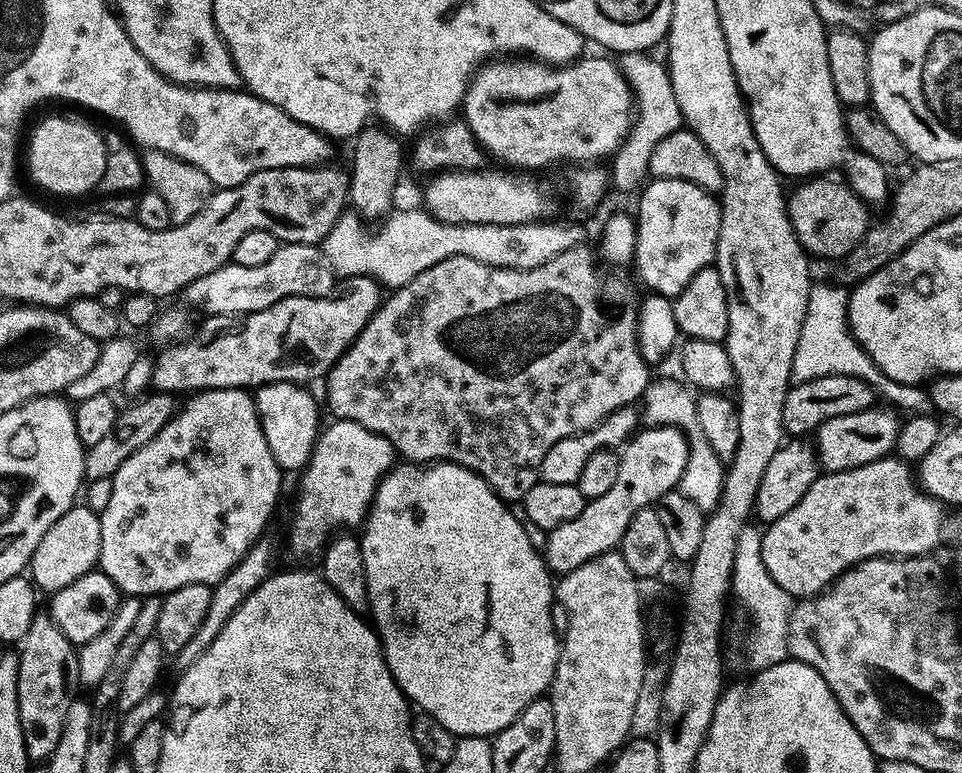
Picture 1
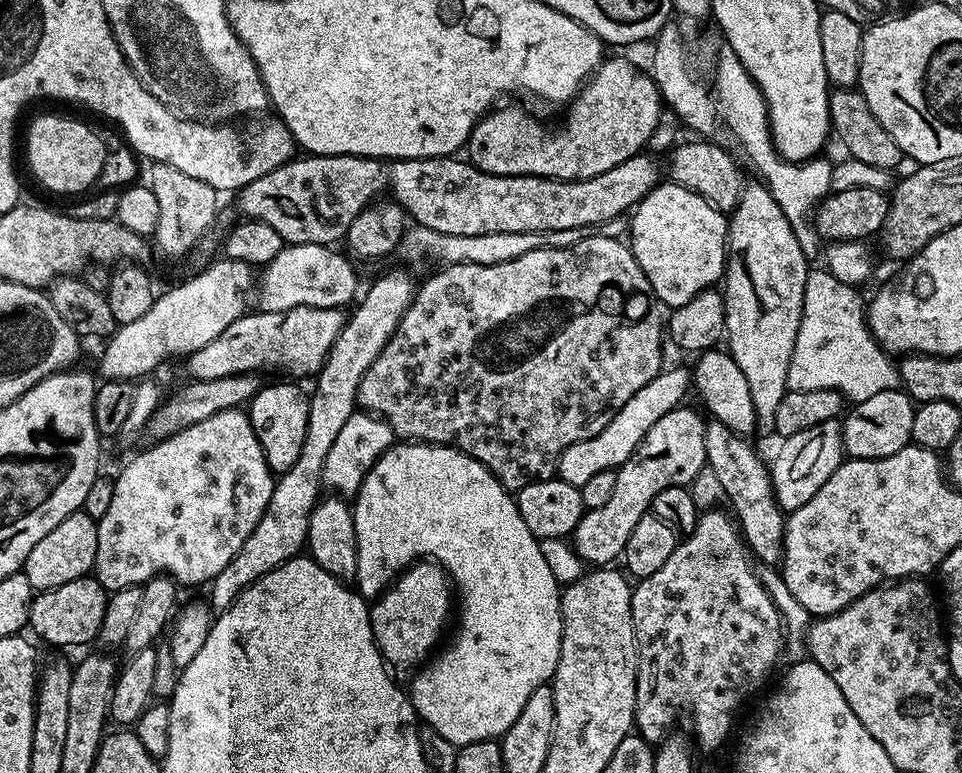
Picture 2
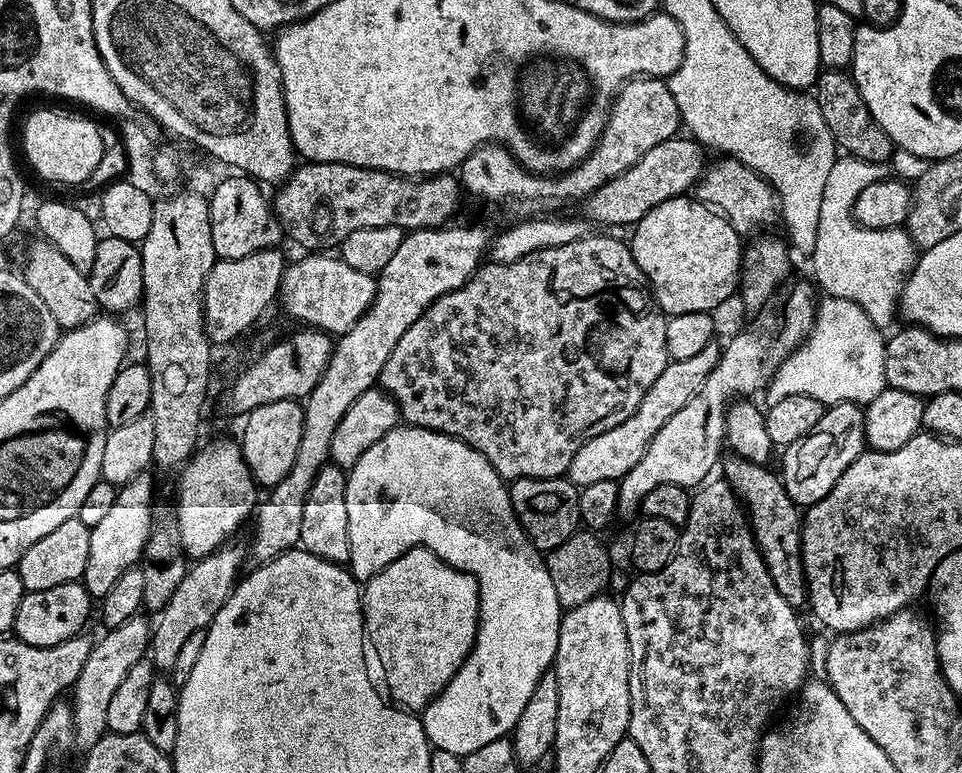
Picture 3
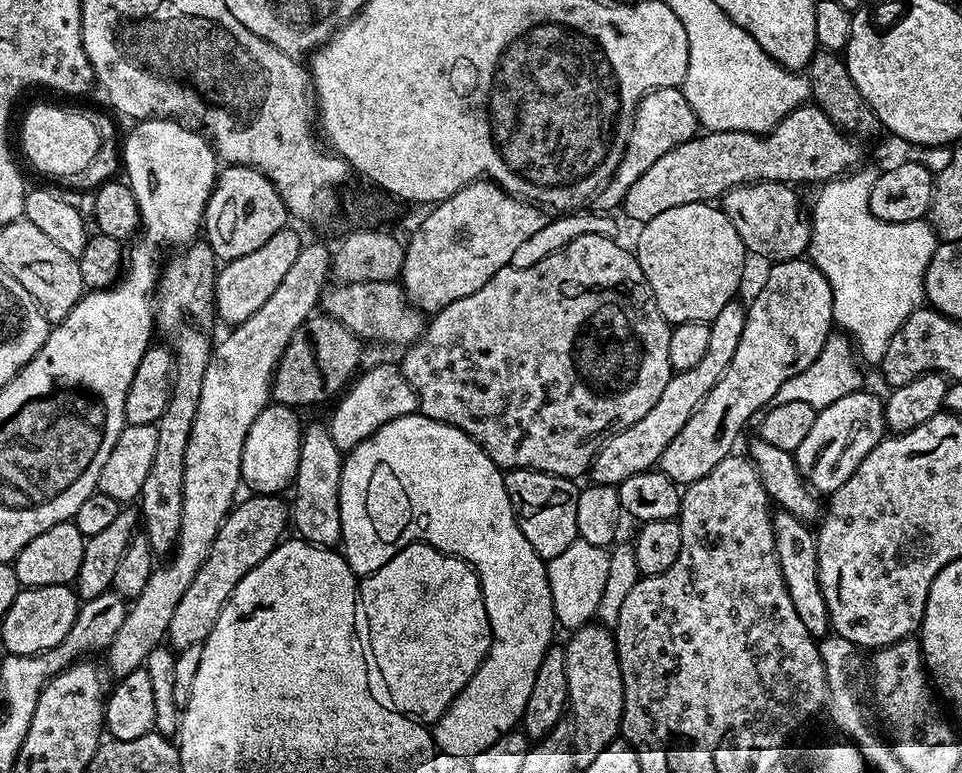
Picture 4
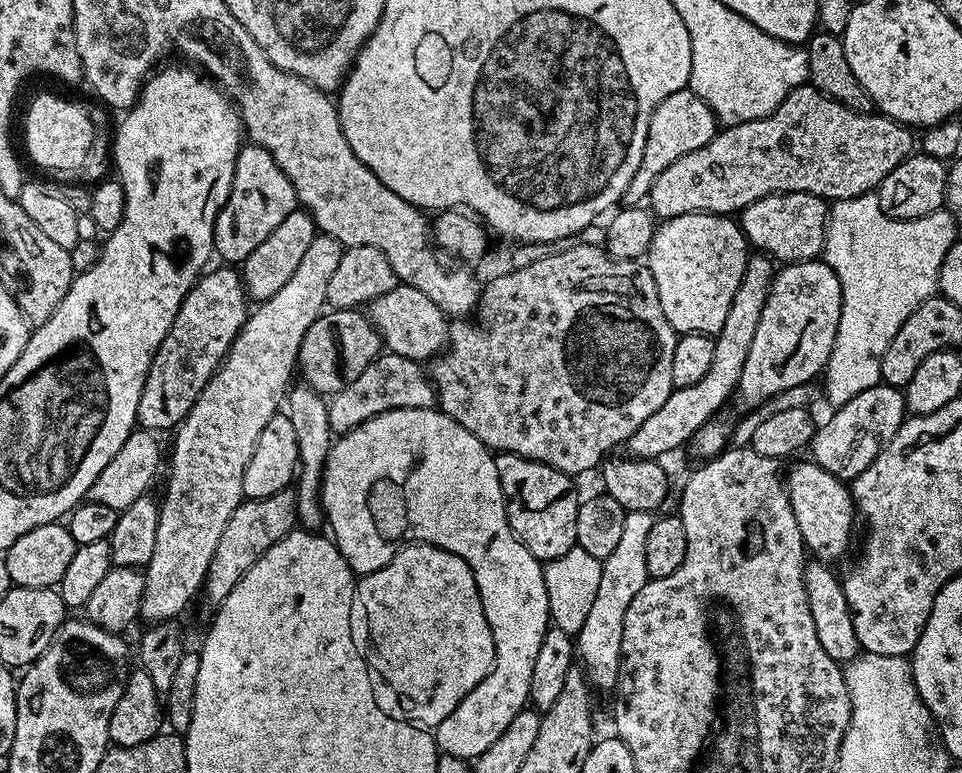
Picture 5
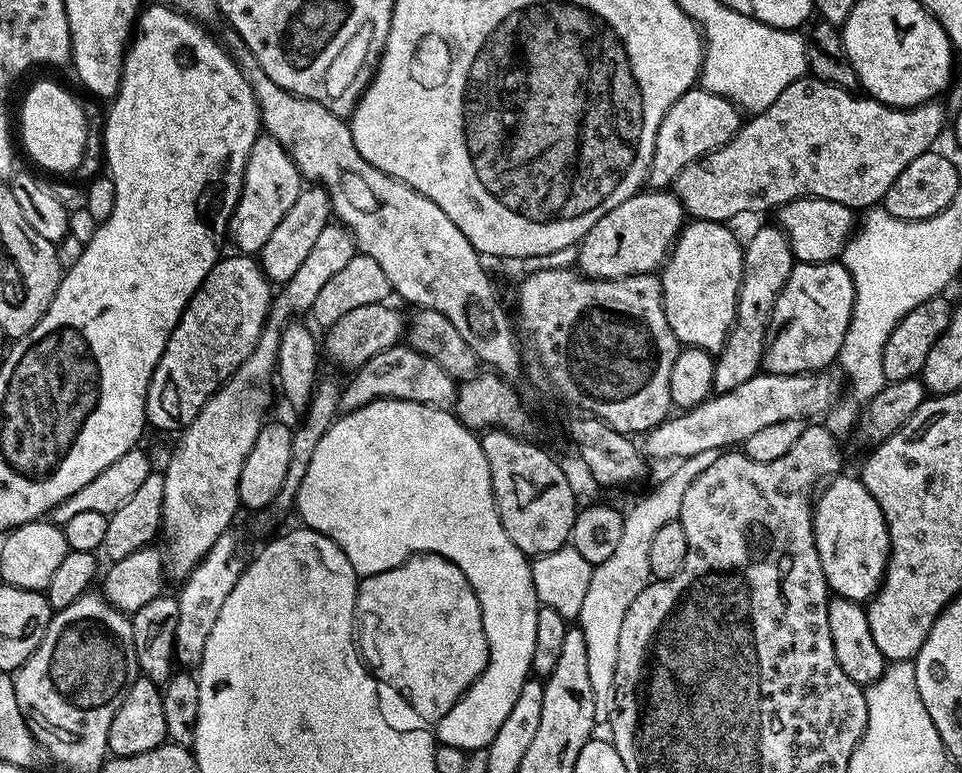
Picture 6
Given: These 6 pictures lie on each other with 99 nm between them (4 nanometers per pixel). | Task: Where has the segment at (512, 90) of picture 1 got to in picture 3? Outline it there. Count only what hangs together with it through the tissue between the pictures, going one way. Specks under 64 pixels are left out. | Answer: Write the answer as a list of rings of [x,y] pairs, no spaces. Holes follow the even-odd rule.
[[[638,76],[621,86],[612,110],[608,113],[608,121],[600,140],[589,156],[569,172],[555,178],[530,173],[513,158],[507,148],[489,142],[481,144],[462,161],[458,179],[467,195],[469,192],[488,204],[501,204],[506,211],[513,212],[516,218],[528,218],[543,213],[540,212],[543,208],[560,208],[575,200],[587,200],[598,190],[598,186],[630,170],[630,166],[634,166],[634,162],[638,162],[646,150],[658,146],[658,142],[671,140],[681,128],[678,102],[674,102],[674,94],[670,94],[667,83],[655,76]]]

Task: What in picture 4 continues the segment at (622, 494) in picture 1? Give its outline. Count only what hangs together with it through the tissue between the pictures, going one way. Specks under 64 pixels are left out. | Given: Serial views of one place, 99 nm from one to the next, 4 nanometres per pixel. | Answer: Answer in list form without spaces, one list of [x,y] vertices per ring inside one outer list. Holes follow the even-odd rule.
[[[808,258],[778,260],[769,268],[764,285],[757,290],[752,305],[747,305],[746,326],[726,374],[718,378],[714,390],[690,414],[690,422],[674,434],[674,442],[662,450],[659,471],[676,484],[692,484],[710,474],[722,458],[733,455],[732,447],[740,431],[749,427],[751,415],[766,406],[794,374],[802,374],[833,335],[831,286],[821,270]]]

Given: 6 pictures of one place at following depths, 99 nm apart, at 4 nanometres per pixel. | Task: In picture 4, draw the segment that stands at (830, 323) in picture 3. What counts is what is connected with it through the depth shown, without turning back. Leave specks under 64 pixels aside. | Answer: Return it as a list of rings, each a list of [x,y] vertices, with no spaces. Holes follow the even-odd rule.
[[[833,334],[822,346],[822,352],[818,354],[818,358],[814,358],[814,362],[810,362],[810,366],[806,366],[802,374],[794,374],[790,382],[784,383],[778,389],[778,394],[774,394],[770,402],[766,402],[766,406],[751,415],[749,423],[758,426],[766,413],[784,405],[785,402],[807,402],[809,406],[819,410],[830,406],[830,402],[838,402],[838,398],[846,398],[846,394],[861,391],[863,384],[860,383],[863,382],[864,376],[860,373],[860,368],[862,369],[862,364],[852,340],[844,334]]]

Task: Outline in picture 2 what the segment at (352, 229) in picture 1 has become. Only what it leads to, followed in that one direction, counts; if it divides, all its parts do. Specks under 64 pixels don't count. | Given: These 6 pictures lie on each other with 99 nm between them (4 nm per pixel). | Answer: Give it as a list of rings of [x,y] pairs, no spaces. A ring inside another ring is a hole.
[[[412,226],[404,233],[400,240],[398,256],[404,260],[440,260],[444,256],[443,263],[450,264],[497,264],[498,262],[510,262],[514,258],[522,258],[522,254],[530,254],[530,250],[539,248],[565,248],[567,244],[577,244],[582,238],[590,235],[589,229],[578,230],[554,230],[553,232],[527,232],[526,234],[474,234],[463,236],[462,234],[438,234],[438,230],[426,230],[419,226]]]

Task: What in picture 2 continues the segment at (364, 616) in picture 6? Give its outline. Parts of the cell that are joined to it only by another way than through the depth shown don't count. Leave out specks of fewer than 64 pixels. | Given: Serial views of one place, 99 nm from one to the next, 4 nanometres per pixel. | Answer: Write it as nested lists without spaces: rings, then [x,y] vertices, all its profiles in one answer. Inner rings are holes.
[[[417,562],[412,567],[404,569],[379,596],[371,601],[372,635],[376,639],[376,647],[380,649],[385,661],[393,667],[423,665],[445,639],[444,627],[448,624],[448,615],[451,612],[453,615],[454,588],[448,573],[435,562]]]

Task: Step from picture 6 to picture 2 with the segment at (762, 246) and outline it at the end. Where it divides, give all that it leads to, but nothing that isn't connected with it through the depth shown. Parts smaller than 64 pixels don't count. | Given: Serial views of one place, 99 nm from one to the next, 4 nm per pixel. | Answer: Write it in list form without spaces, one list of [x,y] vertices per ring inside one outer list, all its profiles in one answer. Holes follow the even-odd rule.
[[[687,367],[672,368],[669,372],[668,369],[661,371],[659,376],[646,382],[646,386],[642,386],[642,390],[638,390],[638,394],[634,394],[634,398],[630,398],[630,402],[626,402],[626,406],[622,406],[622,410],[618,410],[618,414],[610,418],[610,422],[606,422],[604,429],[594,434],[594,438],[586,438],[582,442],[566,446],[566,450],[562,450],[562,454],[556,459],[556,476],[579,489],[590,482],[594,474],[602,474],[602,470],[621,468],[630,458],[630,454],[638,450],[650,426],[654,426],[658,418],[666,418],[670,410],[685,403],[684,395],[687,392],[690,392],[690,372]]]

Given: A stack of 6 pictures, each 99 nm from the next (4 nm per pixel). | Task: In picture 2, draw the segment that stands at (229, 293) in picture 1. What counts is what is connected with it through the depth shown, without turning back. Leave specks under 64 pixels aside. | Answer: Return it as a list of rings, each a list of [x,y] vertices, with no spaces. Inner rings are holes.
[[[290,244],[284,247],[278,258],[263,265],[261,272],[264,273],[261,276],[259,273],[259,311],[277,312],[290,310],[294,306],[344,308],[351,305],[358,296],[356,272],[352,269],[353,261],[343,251],[340,253],[335,252],[336,250],[335,247],[326,244]]]

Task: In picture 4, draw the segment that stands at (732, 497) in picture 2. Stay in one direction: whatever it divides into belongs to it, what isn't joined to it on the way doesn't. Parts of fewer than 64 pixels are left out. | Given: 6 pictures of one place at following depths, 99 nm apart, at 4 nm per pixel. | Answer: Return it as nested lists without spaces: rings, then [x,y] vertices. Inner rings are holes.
[[[783,510],[773,515],[772,525],[774,526],[774,546],[778,554],[778,566],[782,566],[782,578],[786,582],[790,602],[794,602],[794,610],[798,610],[798,619],[802,621],[802,626],[806,626],[806,630],[810,630],[812,636],[823,638],[829,635],[830,625],[826,598],[822,596],[822,586],[818,582],[816,533],[805,521],[794,518],[794,514]]]

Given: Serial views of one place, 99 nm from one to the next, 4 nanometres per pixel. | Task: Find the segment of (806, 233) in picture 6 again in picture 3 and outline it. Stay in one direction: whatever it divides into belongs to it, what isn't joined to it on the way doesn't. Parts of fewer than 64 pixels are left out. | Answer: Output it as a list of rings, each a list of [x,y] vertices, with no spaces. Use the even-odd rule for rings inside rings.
[[[716,158],[707,165],[695,186],[694,196],[700,203],[716,209],[721,216],[734,226],[741,238],[752,238],[763,233],[778,220],[778,203],[776,192],[771,185],[759,176],[750,166],[731,158]]]

